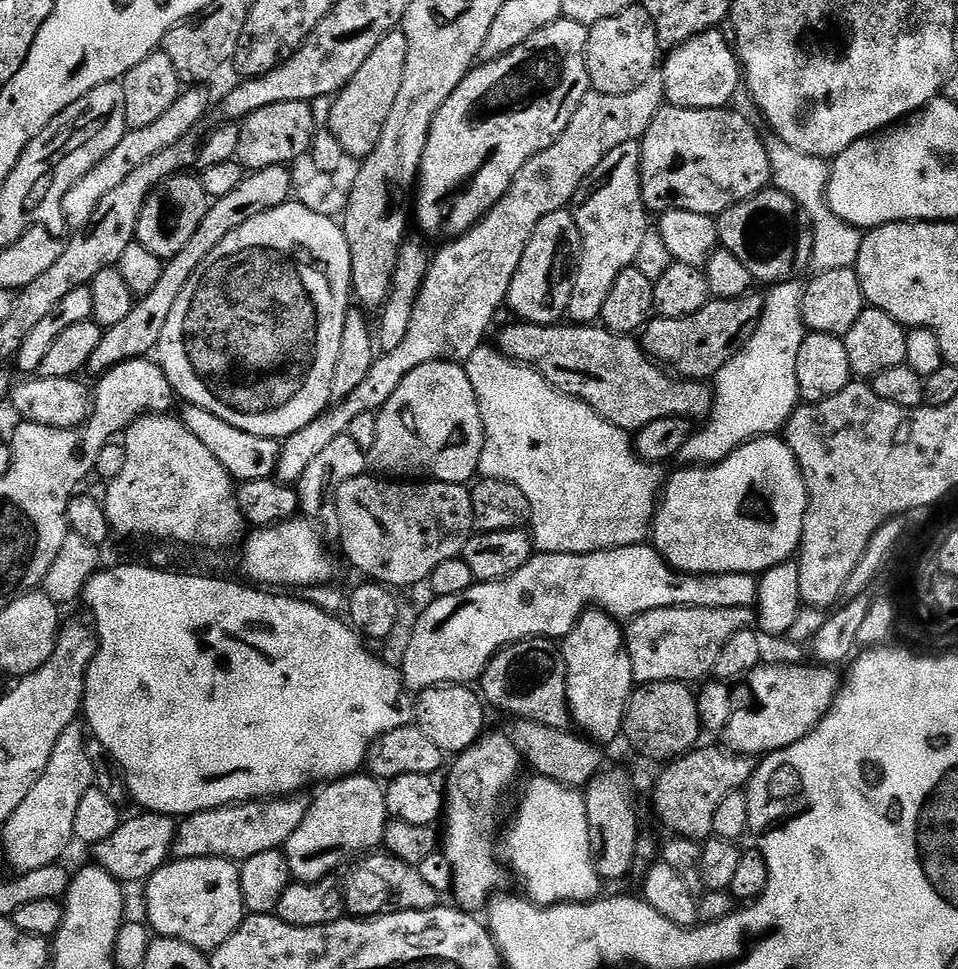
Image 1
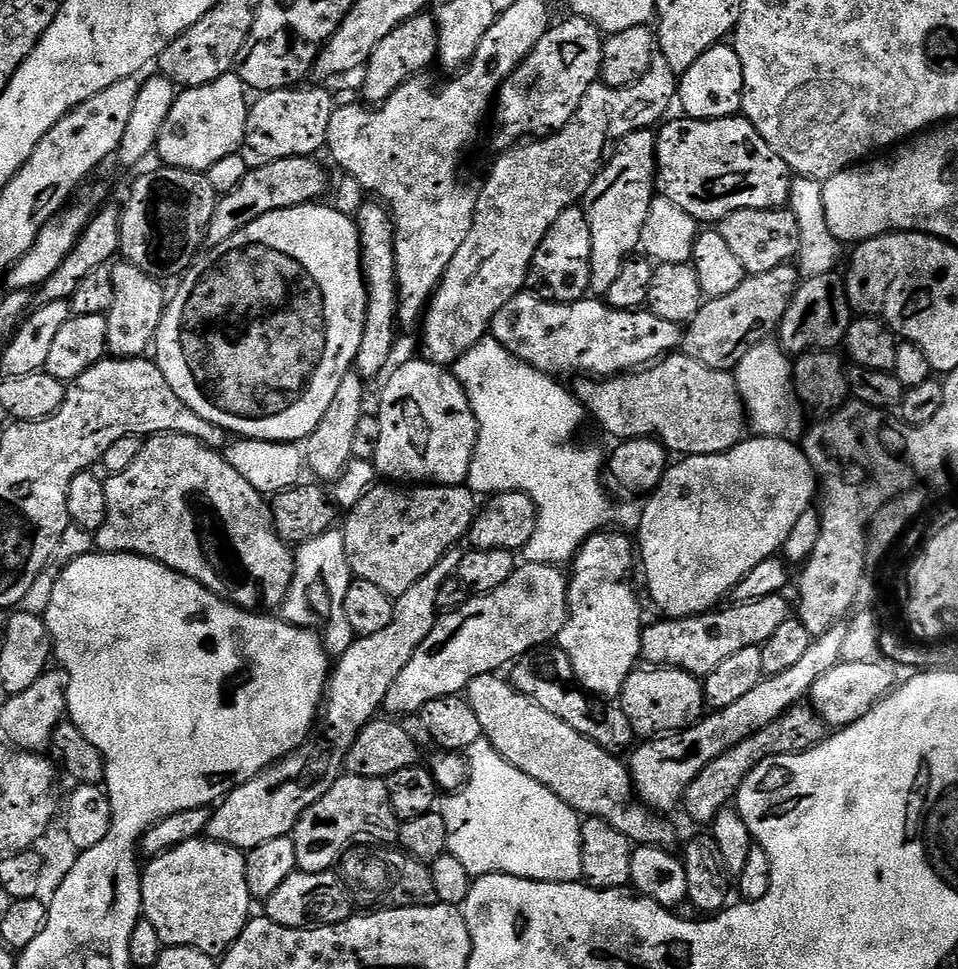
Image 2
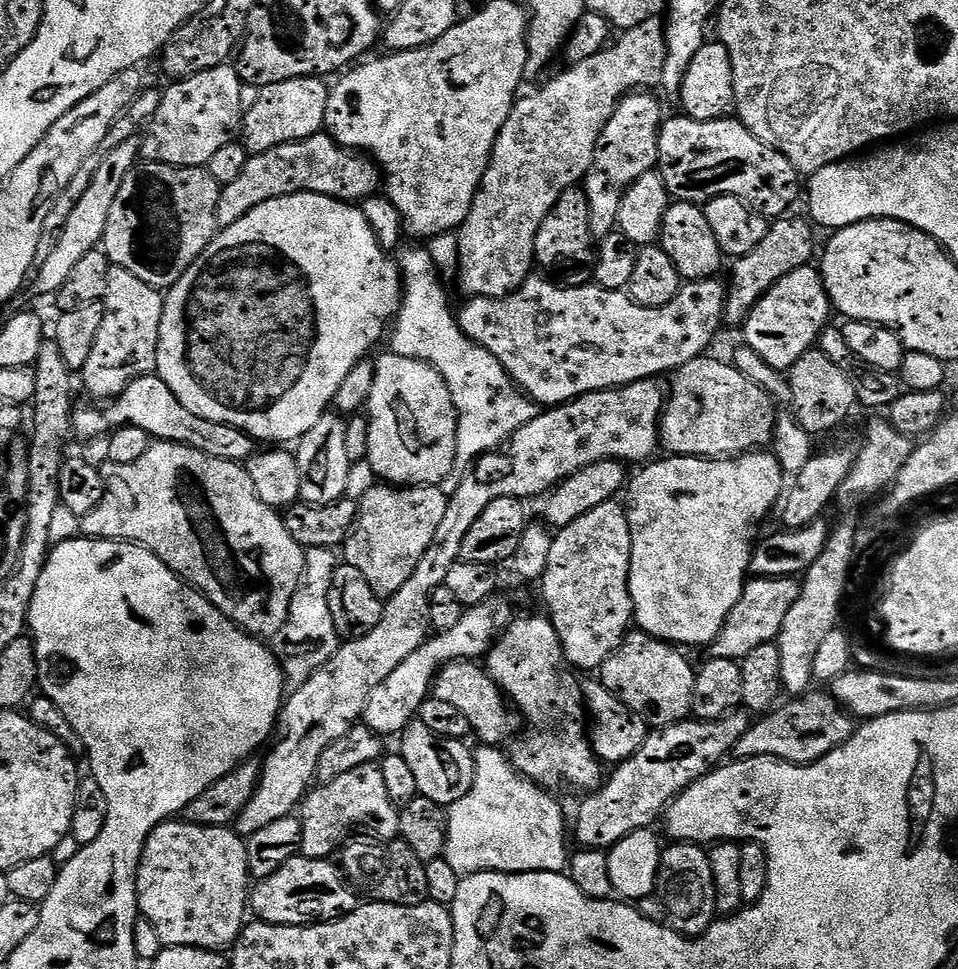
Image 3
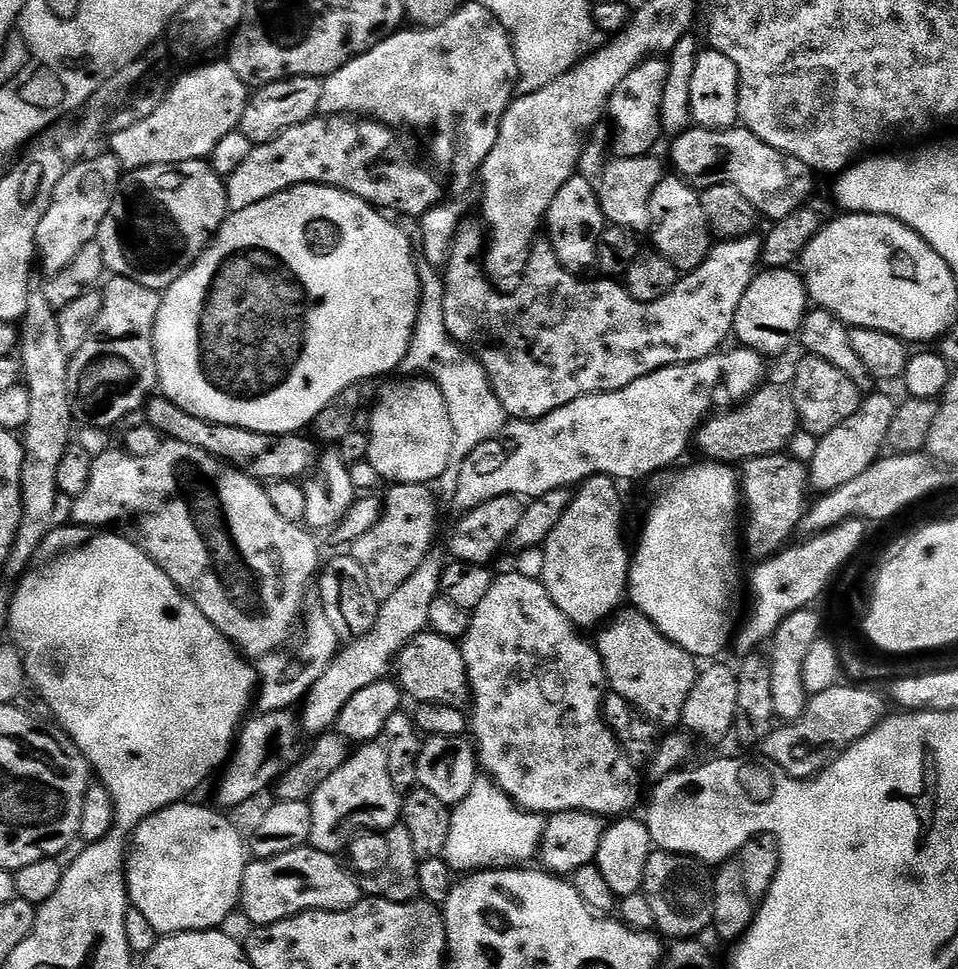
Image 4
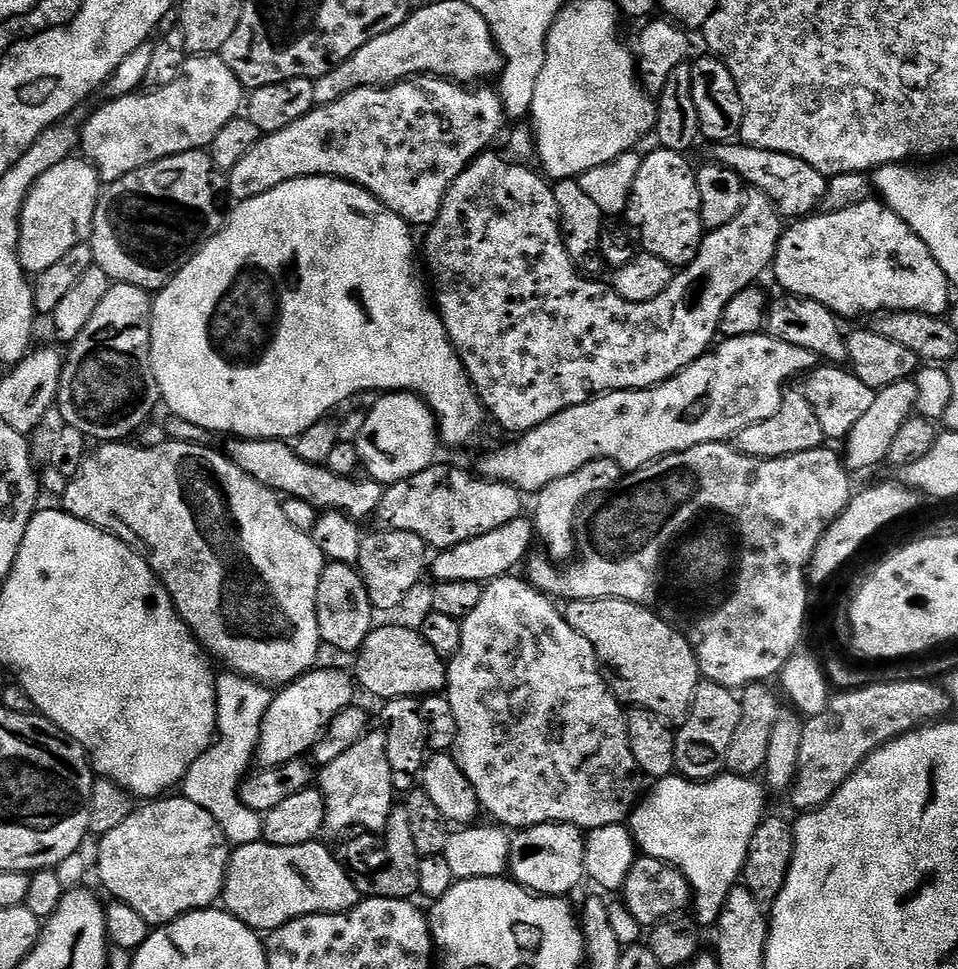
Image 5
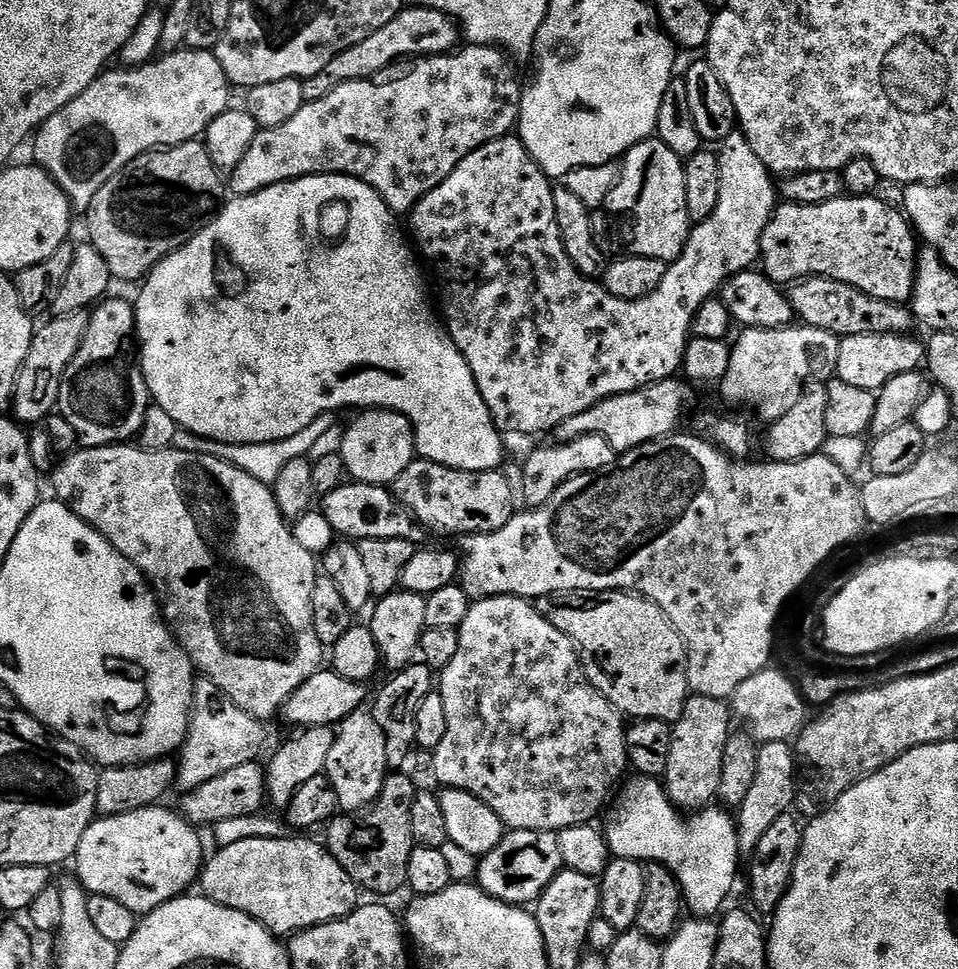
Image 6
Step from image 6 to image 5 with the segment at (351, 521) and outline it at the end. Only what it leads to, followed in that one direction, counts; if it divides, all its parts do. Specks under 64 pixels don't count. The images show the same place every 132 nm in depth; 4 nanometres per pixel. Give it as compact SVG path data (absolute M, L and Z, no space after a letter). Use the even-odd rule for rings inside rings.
M232 438L227 441L226 455L254 482L271 488L273 492L284 498L310 502L317 510L341 512L344 516L357 522L375 517L378 502L382 502L385 485L371 478L353 478L336 476L327 466L308 464L296 456L291 443L283 440L242 440Z

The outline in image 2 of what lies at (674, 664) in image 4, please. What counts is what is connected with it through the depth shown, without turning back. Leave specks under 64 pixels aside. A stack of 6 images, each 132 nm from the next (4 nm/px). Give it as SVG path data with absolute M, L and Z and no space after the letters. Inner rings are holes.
M644 666L634 670L626 678L618 697L619 711L626 718L630 718L630 726L633 733L640 738L655 738L673 732L683 732L685 728L696 723L705 715L704 691L697 677L689 672L683 672L681 668L661 668L659 666Z

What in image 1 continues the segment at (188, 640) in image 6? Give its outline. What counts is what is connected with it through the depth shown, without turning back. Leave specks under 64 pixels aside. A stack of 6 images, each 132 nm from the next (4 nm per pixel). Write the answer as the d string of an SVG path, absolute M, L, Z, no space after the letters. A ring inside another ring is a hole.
M149 414L147 416L139 416L135 422L122 433L122 443L126 450L126 462L122 469L122 474L118 474L118 478L107 481L106 488L108 493L102 496L102 503L106 510L106 518L110 522L113 533L118 537L125 536L128 540L161 540L164 544L181 544L184 548L197 548L200 552L220 552L223 548L232 548L241 543L245 539L246 521L240 507L236 505L234 499L234 481L232 476L222 466L222 462L218 462L218 458L214 458L214 454L210 454L210 450L206 450L206 446L202 446L202 442L198 442L198 438L194 438L194 434L190 434L190 430L184 425L183 419L172 417L172 414Z

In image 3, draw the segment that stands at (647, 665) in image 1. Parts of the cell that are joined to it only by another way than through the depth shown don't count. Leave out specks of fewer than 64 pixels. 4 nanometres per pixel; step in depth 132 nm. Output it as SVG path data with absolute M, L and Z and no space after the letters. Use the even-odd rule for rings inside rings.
M786 576L773 580L770 578L749 579L745 583L742 598L738 598L734 610L730 610L726 618L719 640L715 641L715 655L721 660L740 662L755 647L775 641L782 630L782 622L786 622L786 614L790 614L790 606L794 606L799 593L800 584L795 579Z

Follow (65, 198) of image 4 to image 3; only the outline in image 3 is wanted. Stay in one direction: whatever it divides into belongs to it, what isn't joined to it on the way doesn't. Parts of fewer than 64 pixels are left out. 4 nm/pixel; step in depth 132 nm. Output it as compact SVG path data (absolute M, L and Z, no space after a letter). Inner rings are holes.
M130 139L122 142L117 149L110 150L106 158L103 158L102 164L90 181L90 186L87 187L86 194L82 195L74 210L71 211L70 218L67 219L66 226L58 239L58 246L52 251L50 258L38 269L31 281L30 288L33 288L38 295L51 297L62 286L62 282L66 282L66 278L74 270L76 263L84 255L97 251L101 247L106 230L106 218L110 218L114 198L118 198L118 190L122 190L122 182L126 178L126 174L130 174L130 170L136 167L139 156L139 143L135 139Z

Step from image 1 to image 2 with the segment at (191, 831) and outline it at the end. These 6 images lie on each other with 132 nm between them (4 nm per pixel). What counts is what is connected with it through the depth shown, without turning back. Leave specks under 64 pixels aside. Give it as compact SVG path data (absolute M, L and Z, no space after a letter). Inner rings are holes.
M456 554L441 557L428 574L414 582L406 594L398 597L392 624L386 626L386 630L353 639L353 644L331 669L322 701L322 719L315 725L314 731L289 756L283 756L262 770L253 780L239 784L211 809L207 839L239 848L247 854L254 850L254 846L262 846L262 842L291 836L304 811L314 806L314 802L330 790L334 781L340 779L354 738L381 711L390 686L394 686L398 674L402 674L416 647L426 638L426 634L430 634L438 619L438 586L442 586L442 582L455 573L459 561L460 556Z

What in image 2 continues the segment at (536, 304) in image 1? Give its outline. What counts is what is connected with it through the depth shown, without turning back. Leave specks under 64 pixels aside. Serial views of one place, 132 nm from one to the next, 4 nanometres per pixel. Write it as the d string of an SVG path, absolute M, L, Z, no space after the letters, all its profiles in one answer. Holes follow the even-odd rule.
M565 206L543 229L532 260L528 263L527 287L544 300L557 300L560 304L578 300L587 293L584 291L588 288L588 268L590 269L588 217L583 207Z

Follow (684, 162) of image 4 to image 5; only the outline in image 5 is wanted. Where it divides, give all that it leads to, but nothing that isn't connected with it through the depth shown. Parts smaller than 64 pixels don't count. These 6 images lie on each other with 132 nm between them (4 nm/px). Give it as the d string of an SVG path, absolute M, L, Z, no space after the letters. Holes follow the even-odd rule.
M720 142L715 145L711 159L724 168L734 170L749 189L761 192L784 218L803 218L811 216L823 205L828 189L824 173L814 170L806 162L790 154L774 150L752 148L743 142Z

